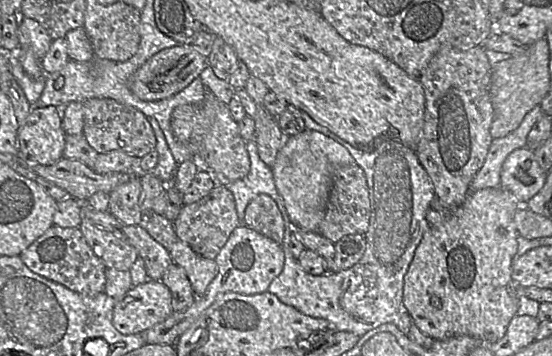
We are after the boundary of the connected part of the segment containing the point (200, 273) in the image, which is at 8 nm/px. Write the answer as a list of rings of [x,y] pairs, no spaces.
[[[178,240],[169,251],[174,263],[181,266],[191,283],[194,294],[202,296],[218,273],[215,259],[204,258],[190,246]]]

